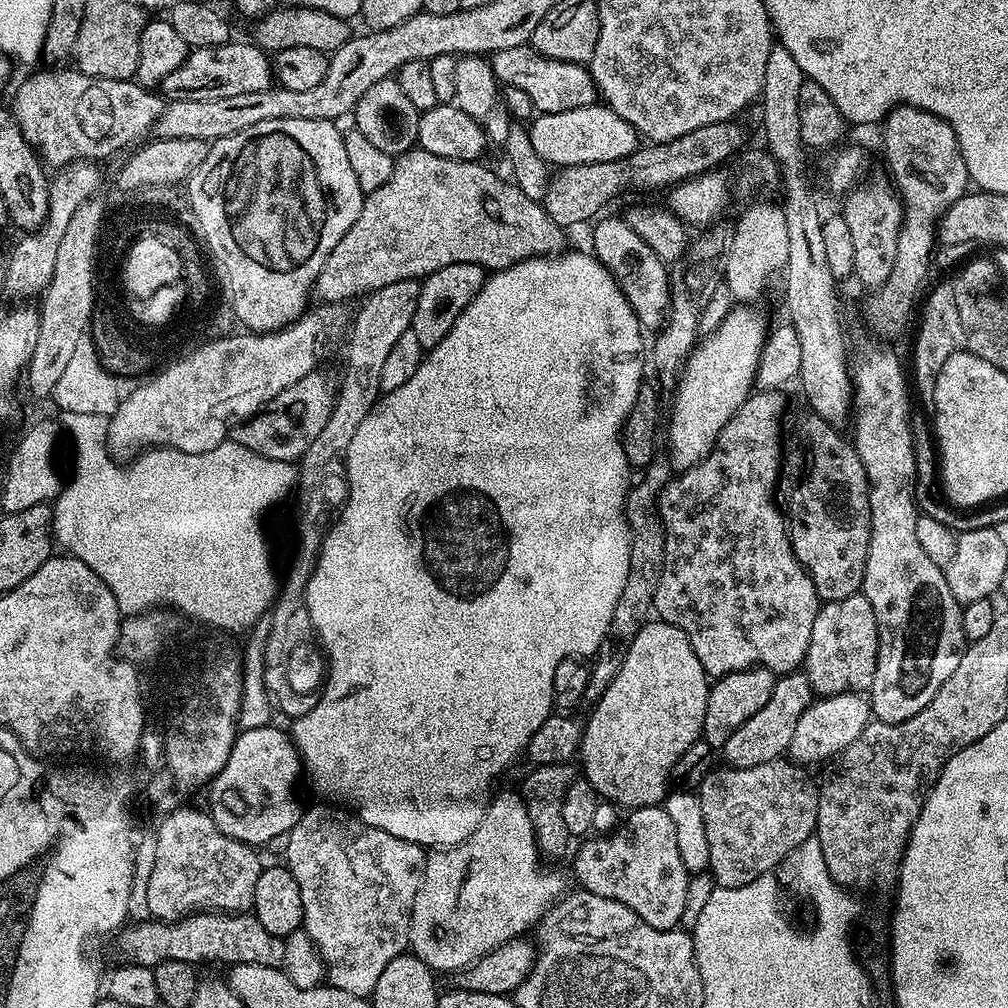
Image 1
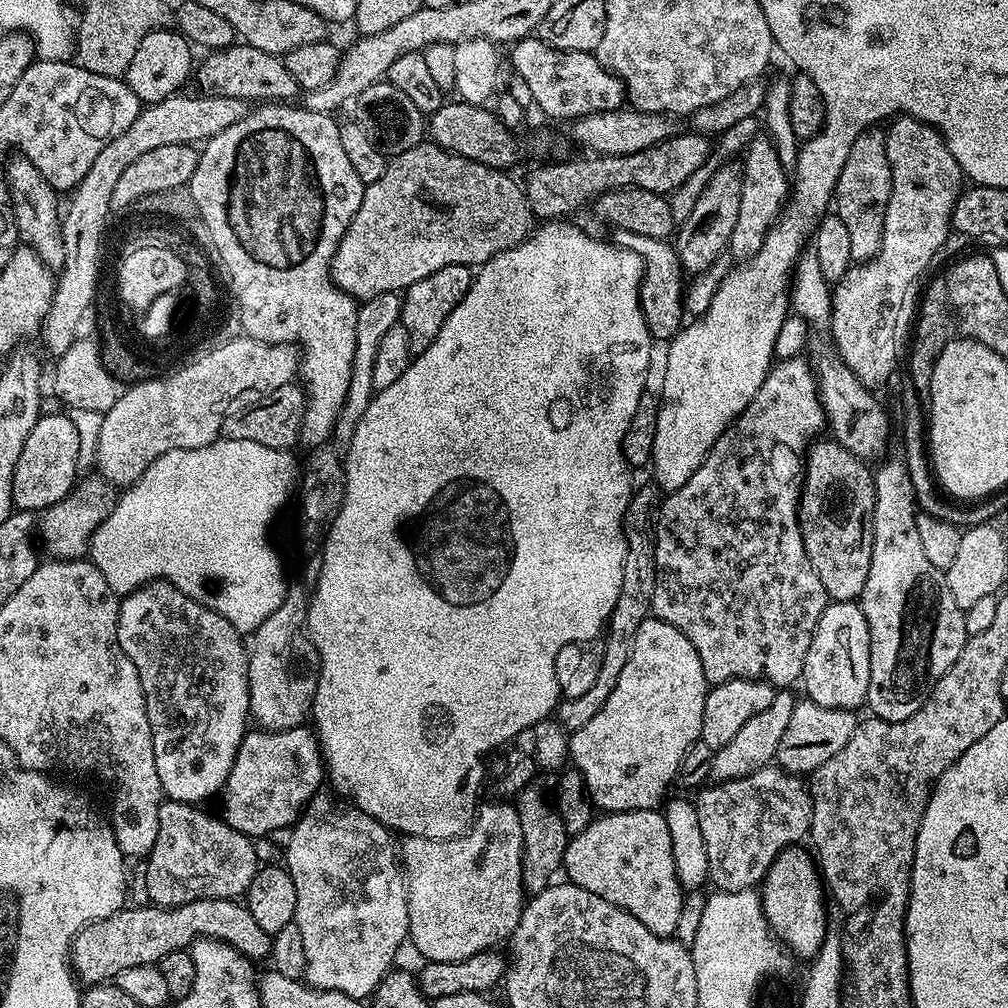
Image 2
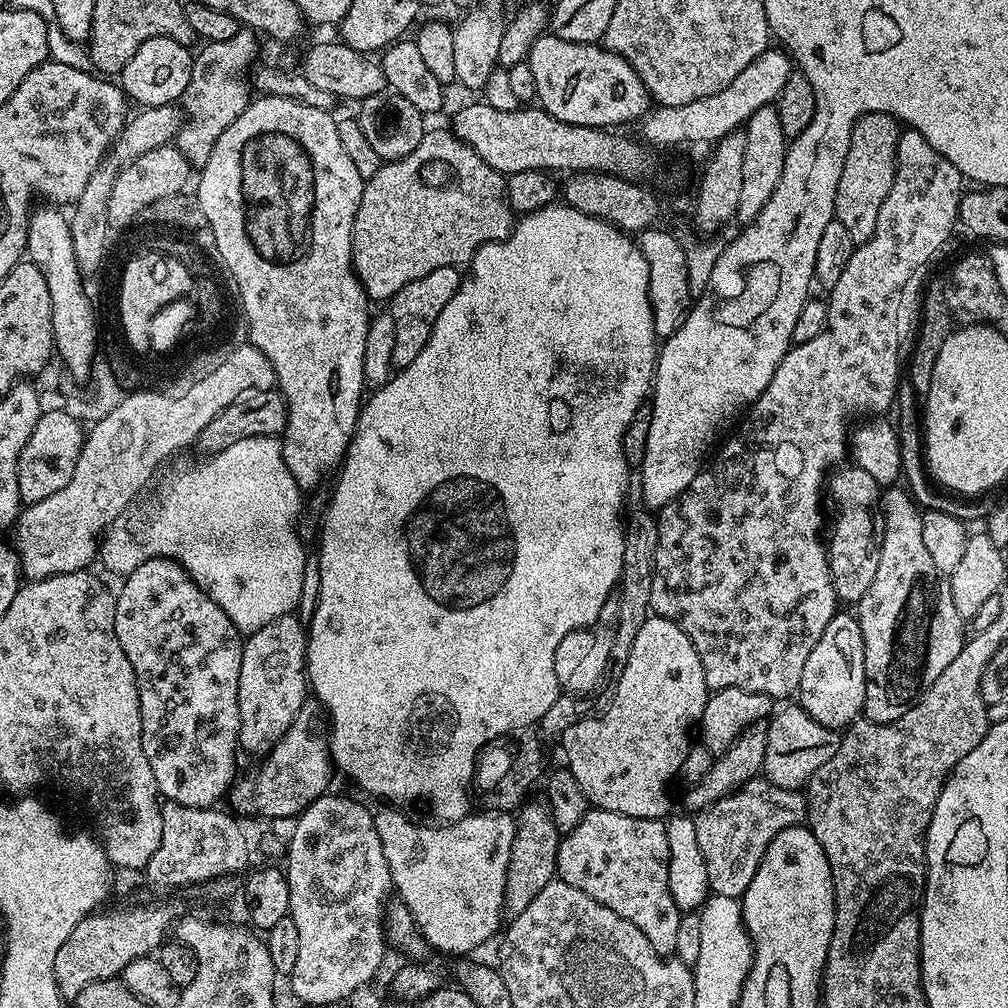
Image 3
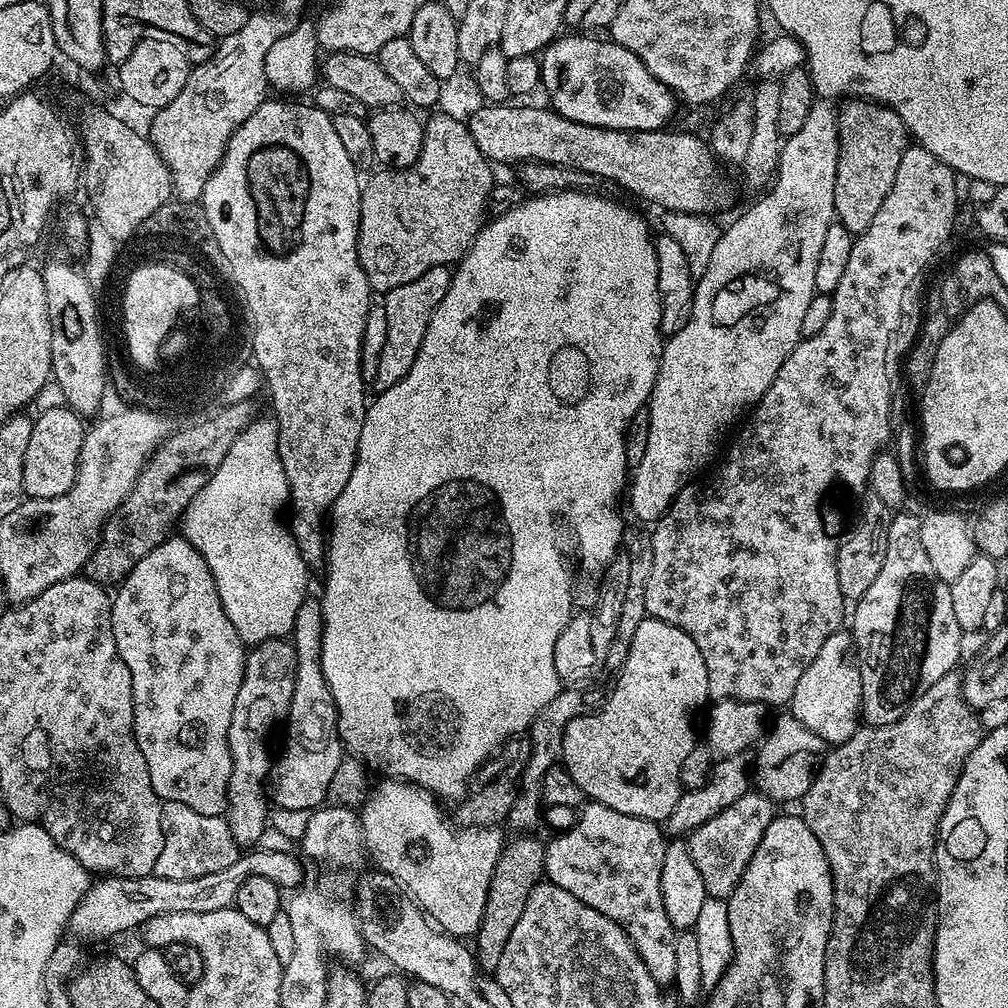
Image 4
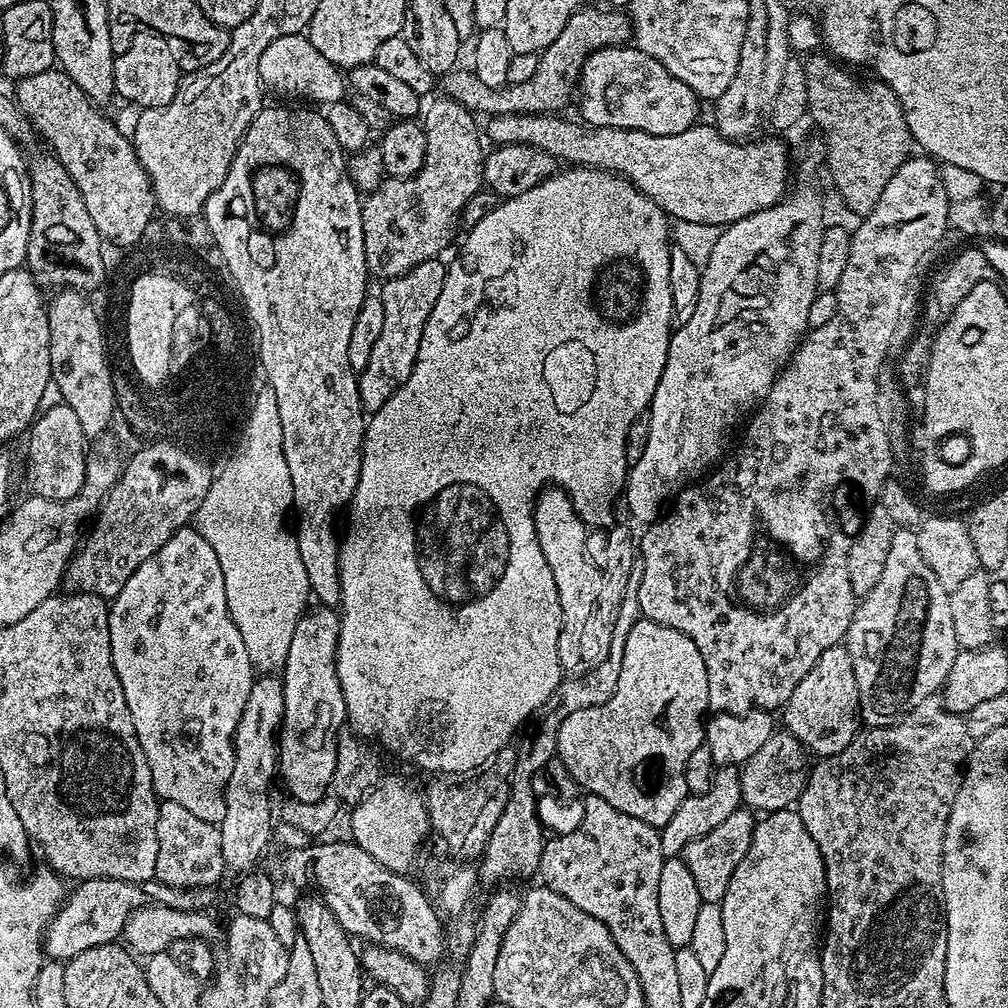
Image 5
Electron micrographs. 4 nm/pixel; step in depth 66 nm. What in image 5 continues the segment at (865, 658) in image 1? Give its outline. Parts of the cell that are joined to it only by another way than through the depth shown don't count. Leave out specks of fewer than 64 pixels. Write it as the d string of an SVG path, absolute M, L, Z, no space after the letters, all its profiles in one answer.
M843 643L834 645L814 666L810 666L810 674L794 686L794 694L790 694L788 703L782 709L783 727L813 757L833 756L856 737L861 727L860 703L858 702L858 682L854 678L854 666L850 662L850 654Z

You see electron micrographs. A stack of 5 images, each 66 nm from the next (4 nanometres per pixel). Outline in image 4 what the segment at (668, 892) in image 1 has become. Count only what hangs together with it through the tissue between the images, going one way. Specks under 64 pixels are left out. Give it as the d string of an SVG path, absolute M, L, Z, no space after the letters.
M595 802L585 803L578 815L573 828L547 841L544 850L547 883L570 890L578 902L586 902L598 914L606 914L606 918L618 922L638 950L646 970L662 986L671 985L678 930L666 918L666 906L662 906L662 854L666 836L661 825L654 820L618 814L618 810Z

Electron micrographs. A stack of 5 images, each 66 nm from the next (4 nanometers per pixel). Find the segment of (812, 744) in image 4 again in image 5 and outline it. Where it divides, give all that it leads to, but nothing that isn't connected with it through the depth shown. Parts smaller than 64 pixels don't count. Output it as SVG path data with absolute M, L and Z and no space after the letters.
M777 730L740 768L741 801L753 813L767 814L783 808L792 808L808 781L810 756L803 746L787 730Z

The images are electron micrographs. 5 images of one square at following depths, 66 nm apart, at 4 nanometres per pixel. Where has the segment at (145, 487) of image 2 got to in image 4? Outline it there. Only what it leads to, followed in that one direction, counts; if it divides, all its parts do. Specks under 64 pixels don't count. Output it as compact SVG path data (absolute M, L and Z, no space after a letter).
M263 418L253 420L251 426L234 442L234 446L230 446L226 458L222 458L218 470L212 472L212 476L206 482L206 486L202 486L200 493L188 503L188 509L184 511L182 517L182 525L184 524L182 535L184 539L189 540L202 554L206 566L212 572L218 594L222 598L222 606L226 610L226 618L230 618L230 622L234 622L234 630L238 630L240 639L248 646L255 646L273 638L287 637L294 626L298 608L302 605L303 600L310 595L310 588L308 588L310 569L308 564L298 550L296 539L293 538L289 525L285 521L284 524L280 521L280 511L283 508L285 511L286 505L289 503L289 498L286 470L282 470L282 462L278 454L278 430L276 429L276 425L275 419L272 418L268 418L268 420L263 420Z

